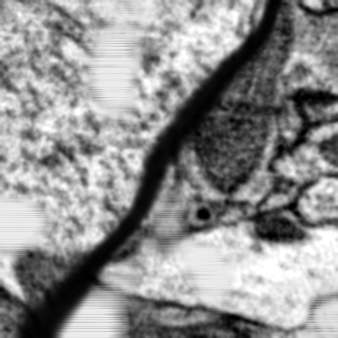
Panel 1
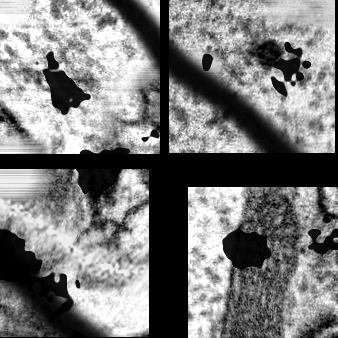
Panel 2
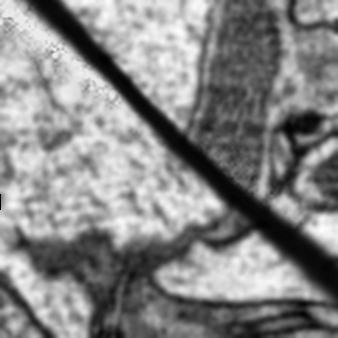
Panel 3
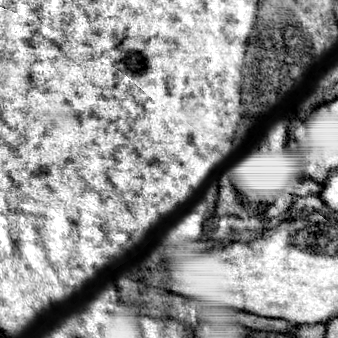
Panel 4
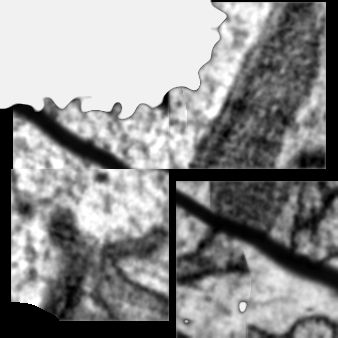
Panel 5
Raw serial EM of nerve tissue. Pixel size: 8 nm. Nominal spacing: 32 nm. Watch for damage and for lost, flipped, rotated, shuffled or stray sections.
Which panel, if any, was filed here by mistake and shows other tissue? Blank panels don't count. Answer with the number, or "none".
none

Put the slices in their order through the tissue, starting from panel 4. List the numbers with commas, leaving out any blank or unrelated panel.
4, 2, 5, 3, 1

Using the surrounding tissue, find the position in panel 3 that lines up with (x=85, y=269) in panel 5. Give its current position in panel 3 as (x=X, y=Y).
(x=126, y=296)

